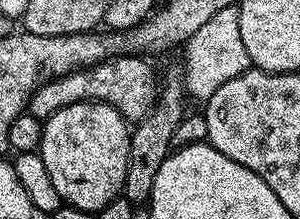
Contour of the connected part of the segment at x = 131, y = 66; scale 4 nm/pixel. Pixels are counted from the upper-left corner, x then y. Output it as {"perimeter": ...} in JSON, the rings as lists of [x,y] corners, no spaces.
{"perimeter":[[[114,55],[99,65],[75,69],[66,77],[51,77],[30,97],[28,112],[45,119],[68,107],[71,101],[102,101],[120,111],[127,123],[140,122],[150,114],[160,92],[159,82],[154,82],[154,69],[146,61],[142,55]]]}

